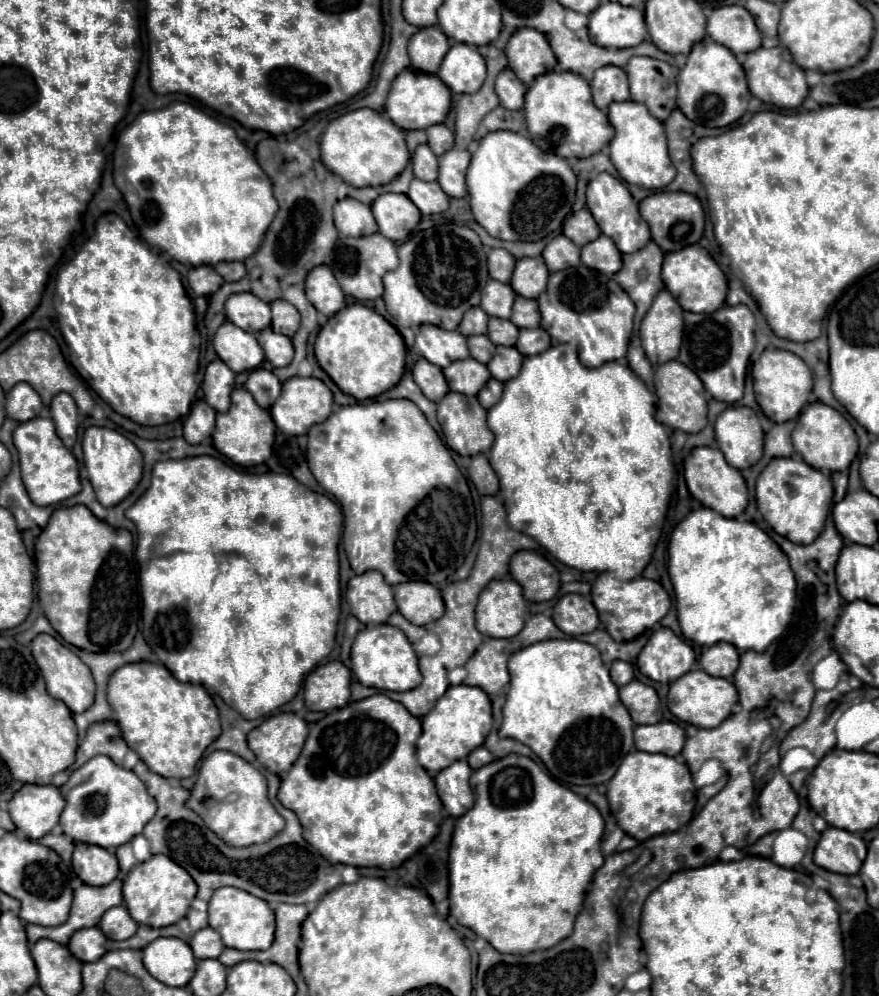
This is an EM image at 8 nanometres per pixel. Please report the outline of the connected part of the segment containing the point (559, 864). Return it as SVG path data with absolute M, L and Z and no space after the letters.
M509 754L505 758L499 758L491 764L475 770L471 776L471 788L473 788L475 804L461 818L457 818L457 824L453 830L453 840L449 846L447 870L449 870L449 904L451 904L449 912L451 912L451 916L455 916L461 926L471 928L479 938L485 938L497 952L511 952L511 954L523 956L523 952L539 952L539 948L553 948L555 944L559 944L561 940L571 936L575 916L579 916L579 908L583 908L585 890L587 890L589 882L593 880L593 874L605 860L601 854L601 840L603 840L603 830L605 830L603 816L591 802L577 796L569 788L557 784L553 778L549 778L541 770L539 764L535 764L531 758L519 756L519 754Z

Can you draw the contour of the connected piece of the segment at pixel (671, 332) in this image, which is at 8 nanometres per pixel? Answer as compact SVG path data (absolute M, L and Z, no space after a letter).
M667 290L655 296L649 312L641 322L639 336L651 364L663 364L679 356L683 336L683 310Z

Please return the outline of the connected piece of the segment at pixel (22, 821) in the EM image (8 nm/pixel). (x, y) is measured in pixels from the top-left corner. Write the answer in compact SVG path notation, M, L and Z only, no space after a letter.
M23 784L19 792L9 800L9 816L17 830L29 840L39 840L57 822L65 808L65 800L55 786Z

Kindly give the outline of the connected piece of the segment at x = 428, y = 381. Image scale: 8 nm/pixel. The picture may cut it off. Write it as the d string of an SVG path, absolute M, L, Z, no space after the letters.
M419 358L413 366L413 380L421 388L421 392L433 402L439 402L449 392L441 368L423 358Z

